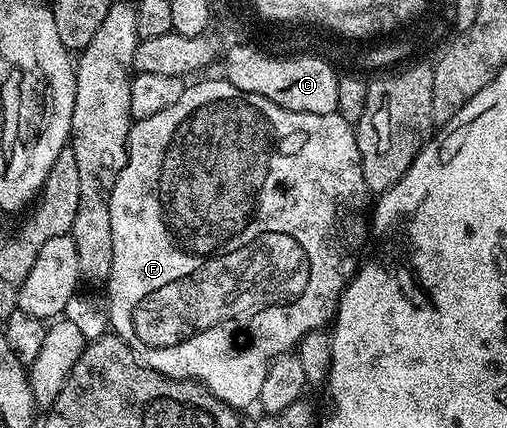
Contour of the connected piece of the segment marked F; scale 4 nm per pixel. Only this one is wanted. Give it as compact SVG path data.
M226 79L218 80L199 81L196 85L188 84L183 90L181 99L177 99L177 103L173 103L173 107L165 107L165 111L157 111L157 115L149 115L132 124L131 134L127 140L127 162L121 175L117 175L117 183L113 187L113 195L109 199L109 224L113 226L113 271L105 286L105 292L107 292L107 301L111 304L111 309L109 308L110 328L139 356L144 365L148 365L150 369L155 369L166 377L182 381L197 381L232 409L243 411L248 408L246 405L255 405L258 402L266 373L275 357L292 352L298 346L301 338L309 335L309 331L330 326L334 322L335 312L339 310L339 297L342 295L344 287L359 270L361 258L364 256L363 248L367 245L367 237L369 241L369 210L373 205L373 194L368 189L365 175L361 171L361 151L357 147L352 122L346 121L339 116L338 112L329 115L313 115L301 111L289 111L285 107L277 107L277 103L273 103L269 99L261 99L261 95L237 91L237 87L230 85Z

